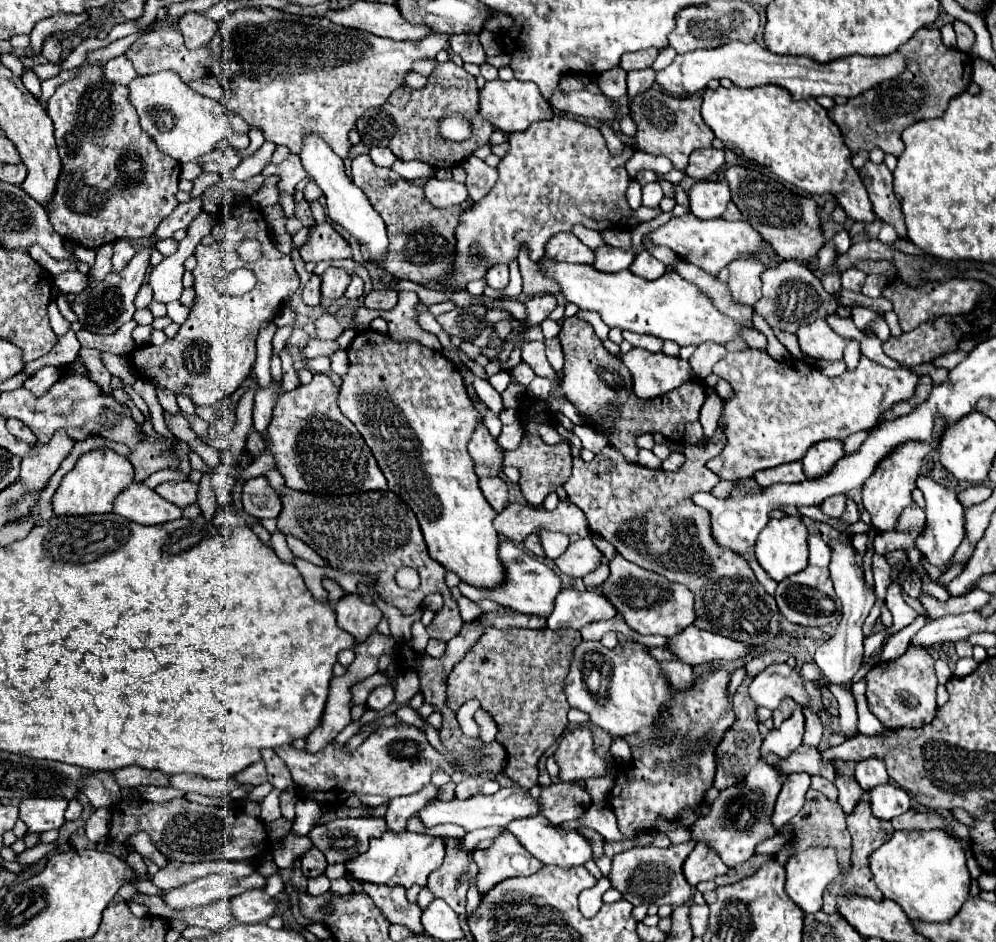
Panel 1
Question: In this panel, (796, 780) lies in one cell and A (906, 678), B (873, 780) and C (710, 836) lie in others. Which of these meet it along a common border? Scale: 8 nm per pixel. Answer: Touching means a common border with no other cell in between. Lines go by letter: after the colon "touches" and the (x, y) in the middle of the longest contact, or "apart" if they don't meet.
A: apart
B: apart
C: touches (773, 810)

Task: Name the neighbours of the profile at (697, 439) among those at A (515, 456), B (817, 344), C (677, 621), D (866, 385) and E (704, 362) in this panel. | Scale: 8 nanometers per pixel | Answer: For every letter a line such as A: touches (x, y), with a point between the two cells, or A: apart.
A: touches (571, 472)
B: apart
C: touches (666, 578)
D: touches (716, 455)
E: apart

